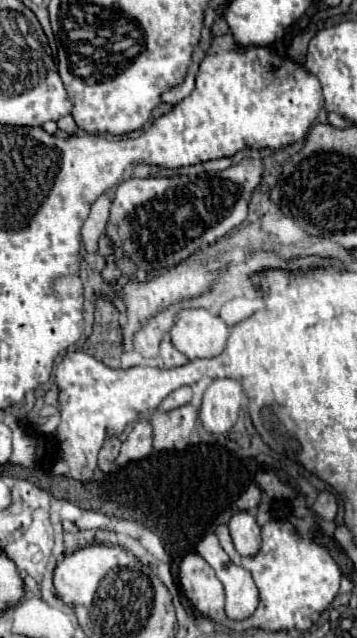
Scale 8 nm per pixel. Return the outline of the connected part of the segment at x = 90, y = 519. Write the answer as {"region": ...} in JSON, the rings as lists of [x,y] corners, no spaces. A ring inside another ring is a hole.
{"region":[[[89,510],[89,512],[85,512],[75,524],[77,524],[79,530],[87,530],[87,528],[89,528],[89,530],[99,530],[101,526],[107,526],[109,520],[103,518],[99,512],[91,512],[91,510]]]}

